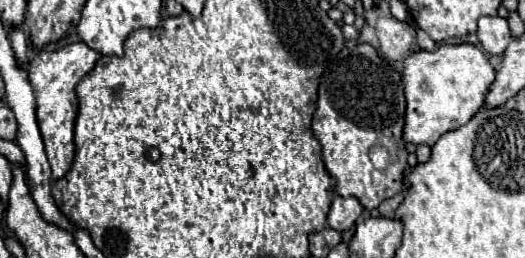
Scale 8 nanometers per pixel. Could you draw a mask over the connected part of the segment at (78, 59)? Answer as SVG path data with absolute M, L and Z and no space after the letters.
M79 41L51 53L39 51L29 65L29 81L35 91L35 101L37 101L37 123L41 129L41 137L43 137L45 151L47 151L55 179L61 179L73 163L73 155L75 155L73 129L75 129L75 119L77 119L77 109L79 109L75 87L95 67L97 59L99 59L99 53L87 47L83 41Z

